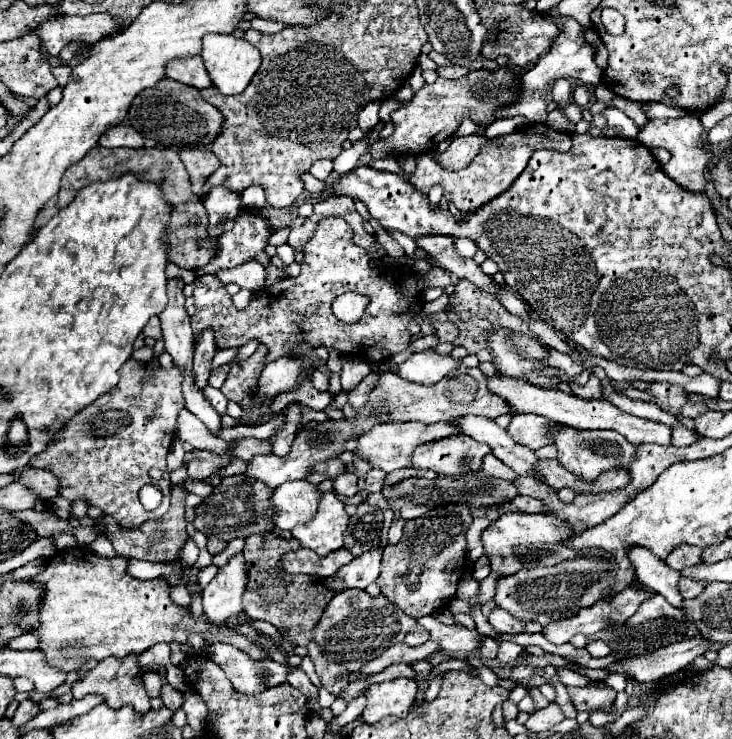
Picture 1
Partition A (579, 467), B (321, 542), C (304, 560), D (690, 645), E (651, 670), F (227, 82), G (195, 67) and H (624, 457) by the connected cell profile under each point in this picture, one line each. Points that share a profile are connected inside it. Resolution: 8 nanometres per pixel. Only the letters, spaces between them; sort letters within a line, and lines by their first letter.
A H
B
C
D E
F
G

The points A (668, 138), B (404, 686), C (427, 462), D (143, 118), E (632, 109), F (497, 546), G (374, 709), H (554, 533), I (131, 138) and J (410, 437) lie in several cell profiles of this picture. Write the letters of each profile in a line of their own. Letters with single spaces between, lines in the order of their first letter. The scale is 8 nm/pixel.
A
B G
C
D
E
F H
I
J

